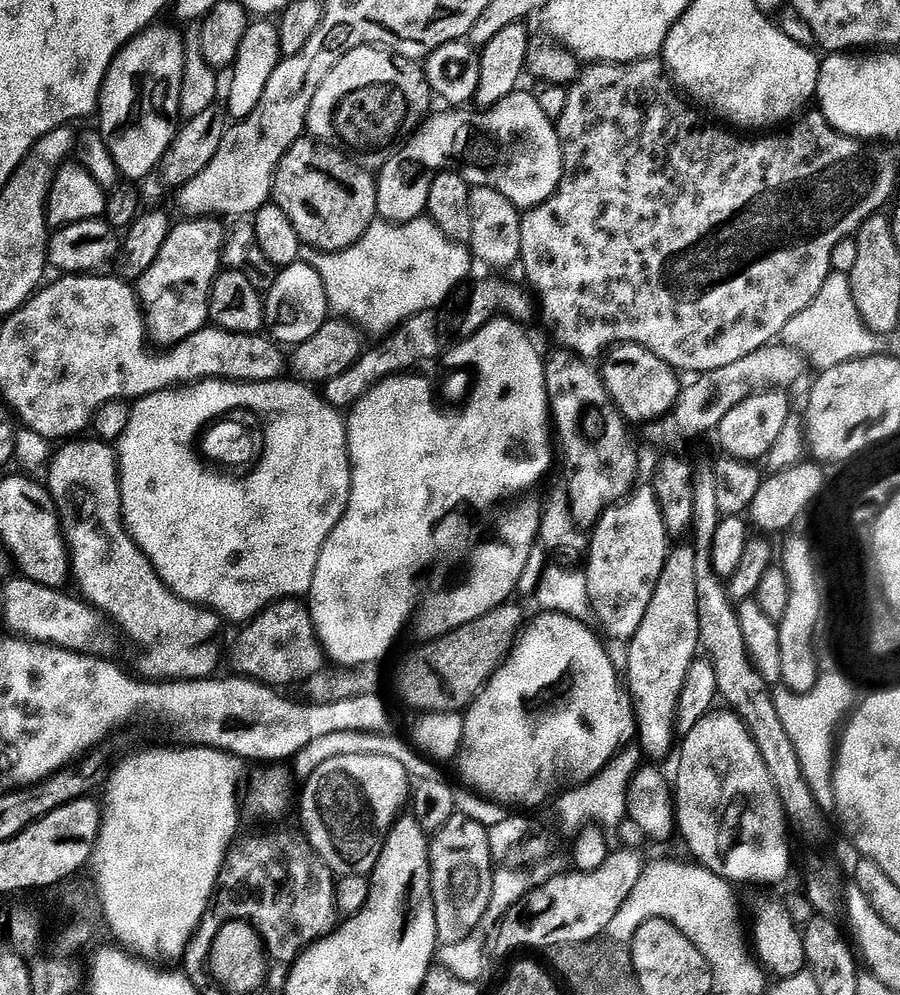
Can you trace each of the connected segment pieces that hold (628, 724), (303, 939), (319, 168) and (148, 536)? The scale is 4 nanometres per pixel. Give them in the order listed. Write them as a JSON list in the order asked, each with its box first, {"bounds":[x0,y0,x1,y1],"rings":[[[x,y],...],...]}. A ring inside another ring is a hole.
[{"bounds":[458,611,636,826],"rings":[[[545,611],[536,621],[529,623],[523,629],[518,643],[512,649],[512,655],[505,660],[504,665],[492,675],[492,681],[480,691],[474,703],[463,713],[464,739],[458,755],[460,762],[460,776],[468,788],[473,788],[480,796],[472,796],[468,801],[463,801],[463,815],[474,818],[478,823],[491,826],[500,823],[510,816],[511,808],[536,808],[557,795],[558,790],[565,786],[579,786],[592,780],[625,746],[633,743],[636,736],[636,713],[632,707],[631,699],[622,687],[622,680],[616,677],[616,668],[608,657],[606,649],[600,645],[601,637],[591,632],[583,620],[576,620],[562,613]]]},{"bounds":[219,832,337,966],"rings":[[[280,832],[277,836],[256,836],[253,840],[242,840],[229,851],[228,857],[224,859],[224,865],[220,871],[219,891],[222,896],[224,892],[226,899],[236,903],[238,911],[252,912],[251,923],[258,927],[271,959],[281,960],[285,966],[291,965],[301,950],[329,936],[333,928],[337,927],[336,880],[328,869],[331,868],[329,861],[317,854],[310,841],[303,835],[295,836],[292,832]]]},{"bounds":[274,138,377,252],"rings":[[[301,138],[276,167],[274,200],[290,214],[301,241],[309,249],[342,252],[356,244],[377,219],[377,177],[355,164],[347,151],[339,152],[312,138]]]},{"bounds":[118,378,352,622],"rings":[[[209,378],[180,387],[163,388],[132,404],[130,426],[118,442],[120,507],[124,527],[148,555],[156,573],[175,596],[219,612],[225,621],[247,622],[276,600],[311,593],[322,546],[344,517],[352,489],[348,461],[348,429],[337,409],[315,387],[292,378],[250,384]],[[252,404],[268,416],[268,460],[244,484],[208,476],[192,456],[196,428],[225,408]]]}]

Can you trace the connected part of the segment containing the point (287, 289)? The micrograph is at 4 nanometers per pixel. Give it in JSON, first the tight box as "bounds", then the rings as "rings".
{"bounds":[263,262,330,346],"rings":[[[307,262],[288,264],[275,273],[272,285],[263,297],[264,322],[273,340],[284,346],[295,346],[306,342],[306,338],[314,338],[318,330],[330,318],[330,305],[326,286],[316,268]]]}

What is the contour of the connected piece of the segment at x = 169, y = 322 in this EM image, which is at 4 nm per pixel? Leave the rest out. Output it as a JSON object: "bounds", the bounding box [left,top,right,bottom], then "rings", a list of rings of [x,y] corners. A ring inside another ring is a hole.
{"bounds":[138,218,226,350],"rings":[[[216,218],[207,219],[185,219],[182,223],[171,229],[162,246],[162,254],[142,274],[138,281],[138,299],[144,313],[144,326],[146,336],[153,345],[161,344],[161,349],[171,350],[185,340],[189,340],[196,332],[209,323],[208,306],[212,298],[212,283],[216,276],[222,271],[221,252],[224,251],[226,228]]]}

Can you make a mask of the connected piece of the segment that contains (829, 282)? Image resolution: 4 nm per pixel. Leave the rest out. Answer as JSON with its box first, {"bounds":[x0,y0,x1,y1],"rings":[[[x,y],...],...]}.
{"bounds":[782,270,878,366],"rings":[[[840,270],[833,271],[826,278],[822,290],[818,290],[818,298],[802,310],[802,314],[794,314],[790,322],[786,322],[782,344],[793,348],[808,358],[813,356],[821,360],[824,366],[846,363],[867,356],[877,355],[878,338],[862,322],[858,314],[858,306],[854,306],[854,294],[850,290],[847,275]]]}

